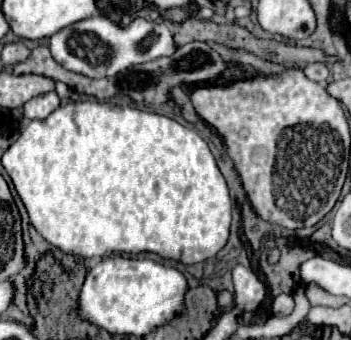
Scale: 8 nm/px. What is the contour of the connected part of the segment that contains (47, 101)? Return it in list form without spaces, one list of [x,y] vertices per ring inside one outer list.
[[[47,92],[47,94],[41,94],[41,96],[35,96],[31,98],[25,106],[23,106],[23,112],[25,112],[25,118],[27,120],[43,120],[47,118],[51,112],[55,112],[59,108],[61,100],[55,92]]]

